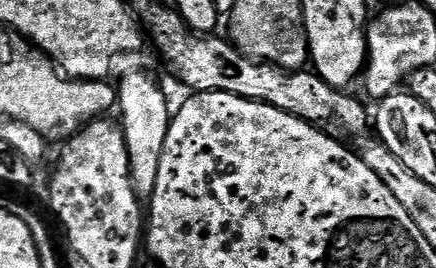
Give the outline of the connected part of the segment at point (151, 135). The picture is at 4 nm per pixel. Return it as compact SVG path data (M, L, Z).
M129 68L121 76L121 84L116 85L117 104L119 112L119 123L125 132L127 142L127 154L129 155L129 165L131 166L131 182L135 186L135 194L142 202L147 202L153 197L155 190L155 178L159 178L159 157L163 155L163 141L167 139L167 130L171 119L171 107L165 101L165 92L157 85L157 80L153 76L148 76L141 68Z

